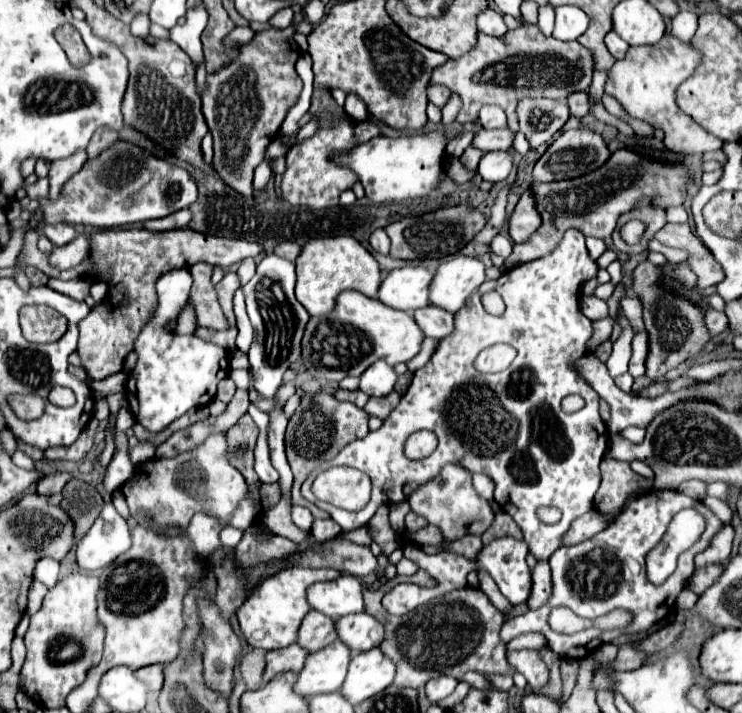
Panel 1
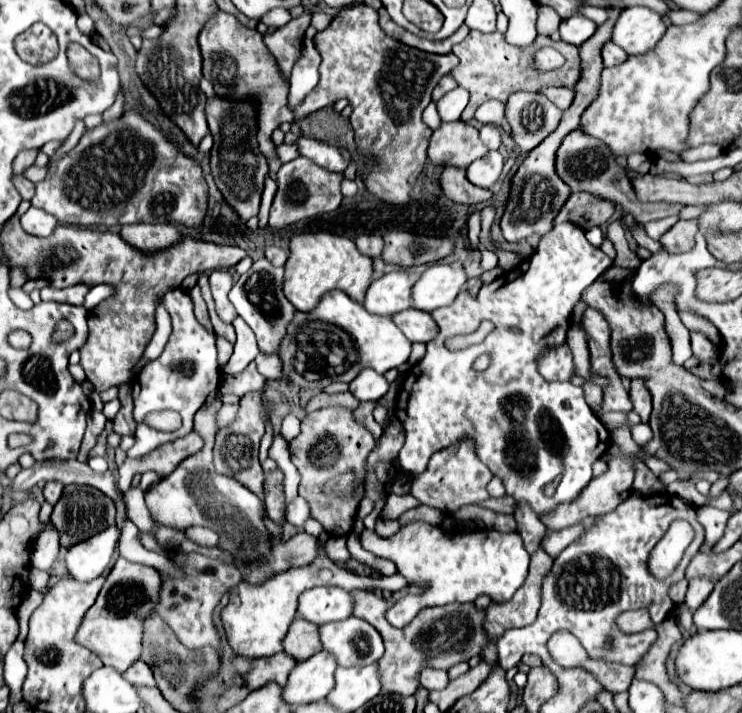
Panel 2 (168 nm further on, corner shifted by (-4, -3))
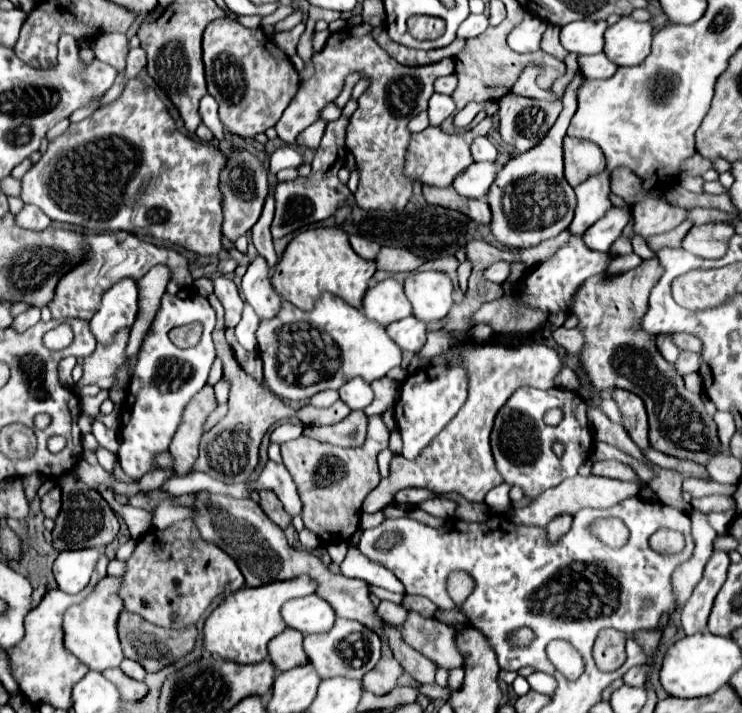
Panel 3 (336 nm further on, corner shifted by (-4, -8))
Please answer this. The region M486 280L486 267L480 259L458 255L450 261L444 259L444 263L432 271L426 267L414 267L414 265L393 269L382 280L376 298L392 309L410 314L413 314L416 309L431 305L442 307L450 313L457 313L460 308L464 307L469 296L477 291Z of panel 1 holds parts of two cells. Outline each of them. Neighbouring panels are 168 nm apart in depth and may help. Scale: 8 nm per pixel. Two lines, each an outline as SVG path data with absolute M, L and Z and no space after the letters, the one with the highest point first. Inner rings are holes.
M458 255L450 261L444 259L429 285L429 302L450 313L457 313L486 280L486 267L477 257Z
M407 265L396 268L382 280L376 298L392 309L413 314L416 309L431 306L429 302L429 285L435 270L426 267Z

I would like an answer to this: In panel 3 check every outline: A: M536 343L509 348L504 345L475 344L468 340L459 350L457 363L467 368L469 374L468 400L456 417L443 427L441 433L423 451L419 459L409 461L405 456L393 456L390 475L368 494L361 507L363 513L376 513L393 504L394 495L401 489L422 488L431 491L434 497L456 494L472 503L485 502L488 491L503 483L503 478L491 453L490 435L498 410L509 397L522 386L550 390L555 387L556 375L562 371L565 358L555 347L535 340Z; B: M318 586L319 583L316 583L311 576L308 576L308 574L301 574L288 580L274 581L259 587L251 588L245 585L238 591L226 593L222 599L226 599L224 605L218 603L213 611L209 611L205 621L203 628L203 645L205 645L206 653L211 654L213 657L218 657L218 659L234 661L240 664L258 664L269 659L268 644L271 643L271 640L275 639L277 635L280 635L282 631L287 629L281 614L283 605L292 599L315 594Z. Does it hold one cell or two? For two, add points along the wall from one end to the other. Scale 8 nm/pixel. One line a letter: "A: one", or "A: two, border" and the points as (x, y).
A: one
B: one

